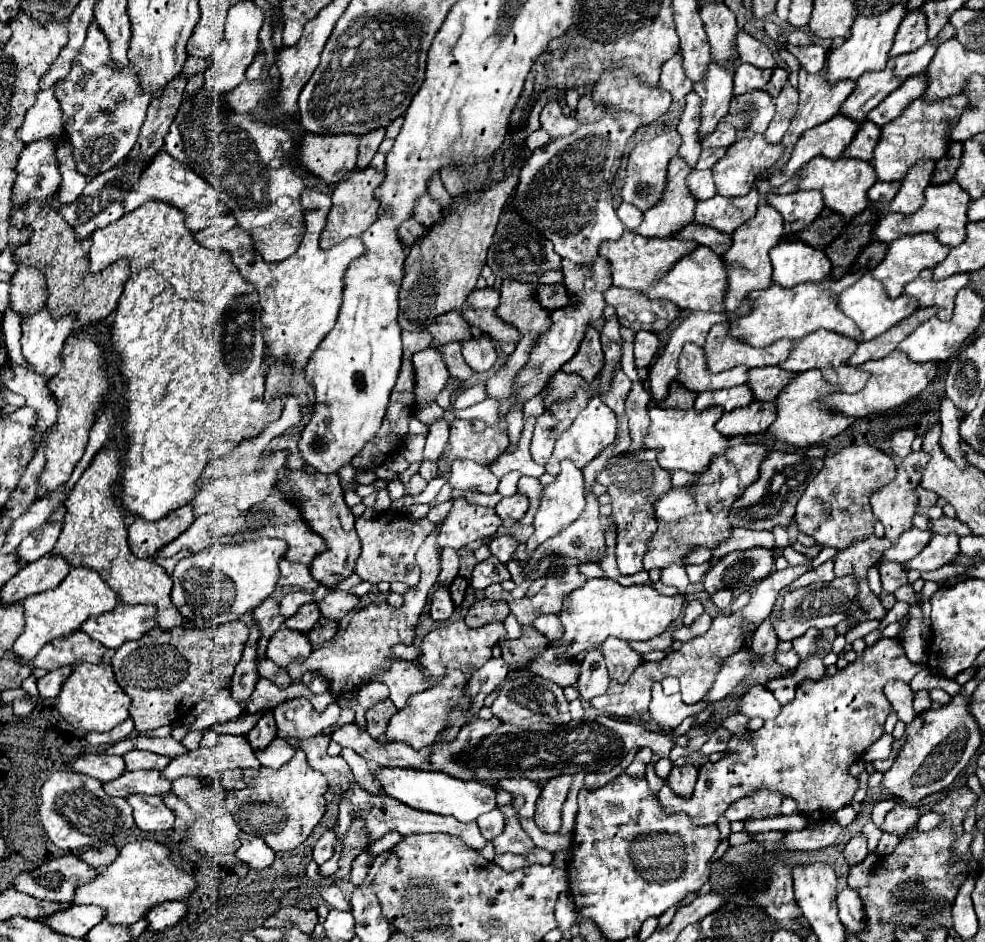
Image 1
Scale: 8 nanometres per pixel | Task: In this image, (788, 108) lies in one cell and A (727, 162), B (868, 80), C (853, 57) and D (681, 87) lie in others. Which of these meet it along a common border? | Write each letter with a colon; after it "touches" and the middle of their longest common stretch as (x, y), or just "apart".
A: touches (769, 140)
B: apart
C: apart
D: apart

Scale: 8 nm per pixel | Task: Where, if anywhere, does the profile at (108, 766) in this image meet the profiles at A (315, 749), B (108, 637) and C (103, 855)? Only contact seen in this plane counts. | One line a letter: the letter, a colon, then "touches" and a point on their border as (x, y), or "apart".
A: apart
B: apart
C: apart

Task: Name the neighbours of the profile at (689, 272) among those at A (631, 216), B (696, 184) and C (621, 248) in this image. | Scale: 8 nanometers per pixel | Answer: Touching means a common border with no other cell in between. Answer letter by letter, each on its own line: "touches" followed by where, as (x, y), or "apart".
A: apart
B: apart
C: touches (669, 268)

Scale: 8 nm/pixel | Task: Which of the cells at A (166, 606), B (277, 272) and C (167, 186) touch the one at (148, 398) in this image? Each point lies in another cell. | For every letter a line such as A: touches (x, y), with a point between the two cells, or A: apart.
A: touches (121, 463)
B: touches (245, 279)
C: touches (165, 203)

